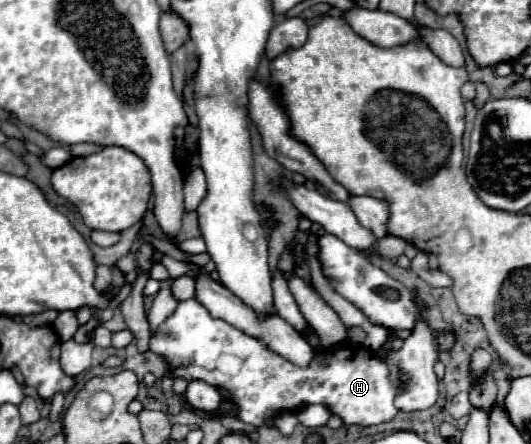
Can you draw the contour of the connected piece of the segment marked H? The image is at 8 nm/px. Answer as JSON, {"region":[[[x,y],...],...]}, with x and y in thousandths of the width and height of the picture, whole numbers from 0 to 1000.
{"region":[[[369,673],[339,678],[335,696],[313,718],[305,736],[309,741],[282,764],[282,791],[313,809],[324,845],[350,849],[350,858],[380,854],[403,867],[422,903],[444,912],[448,921],[444,944],[456,953],[471,953],[478,962],[493,962],[512,939],[531,930],[531,921],[565,926],[573,912],[588,912],[588,908],[614,912],[625,935],[648,948],[648,957],[697,962],[697,957],[727,953],[746,939],[750,921],[742,917],[742,894],[757,872],[765,872],[765,845],[753,845],[750,854],[738,858],[727,813],[712,795],[693,791],[685,777],[663,768],[648,768],[644,777],[610,786],[606,795],[591,800],[591,813],[584,813],[580,827],[561,827],[550,813],[539,813],[531,800],[505,786],[493,768],[475,764],[471,755],[448,745],[444,736],[437,736],[418,718],[403,718]]]}

